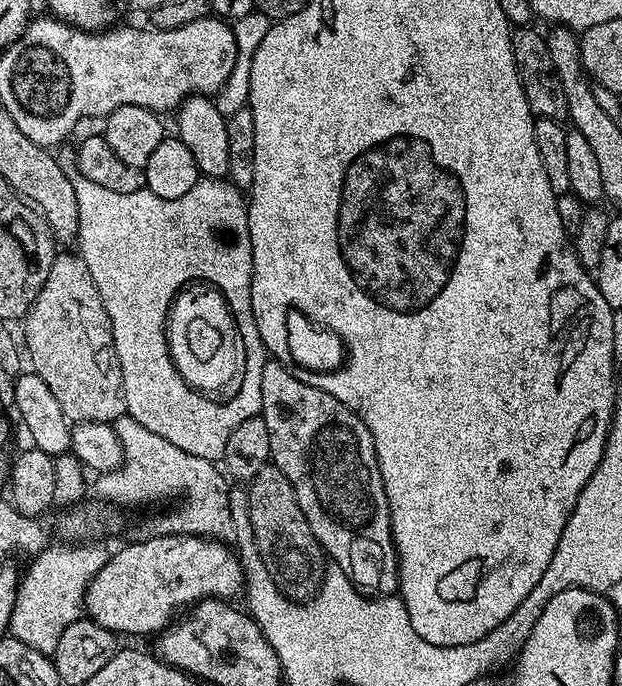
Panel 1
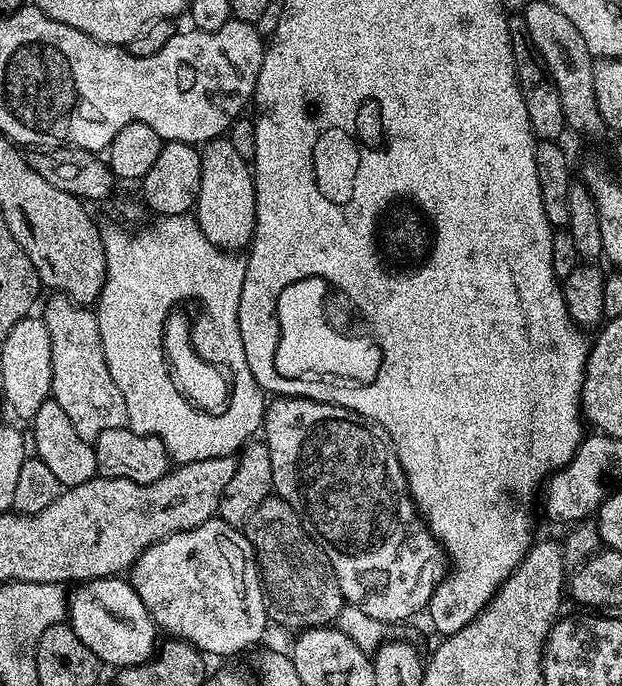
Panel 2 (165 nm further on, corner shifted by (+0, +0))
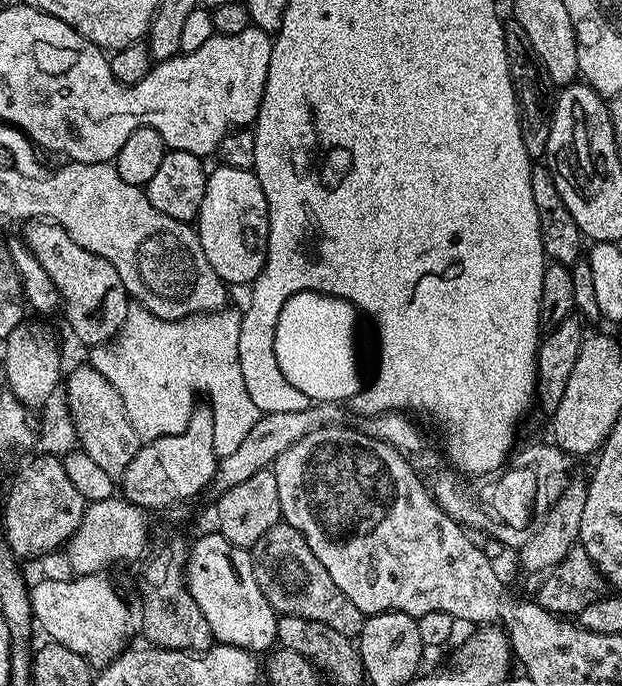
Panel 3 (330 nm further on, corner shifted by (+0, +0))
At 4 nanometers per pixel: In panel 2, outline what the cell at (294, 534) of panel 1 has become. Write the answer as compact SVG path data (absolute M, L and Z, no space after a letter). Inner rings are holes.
M273 494L250 514L250 518L242 526L244 537L250 542L252 555L256 558L256 566L260 569L260 583L264 586L264 595L270 605L270 620L273 625L281 624L284 628L323 628L339 621L340 611L346 607L342 590L338 586L338 578L334 574L334 566L330 566L330 558L308 535L300 515L290 505Z

